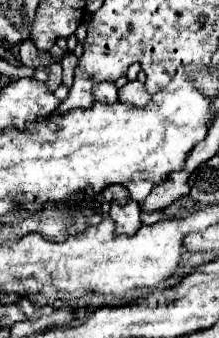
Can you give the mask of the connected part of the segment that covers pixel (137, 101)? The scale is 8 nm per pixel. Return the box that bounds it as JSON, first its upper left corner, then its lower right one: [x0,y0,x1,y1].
[119,79,151,107]

